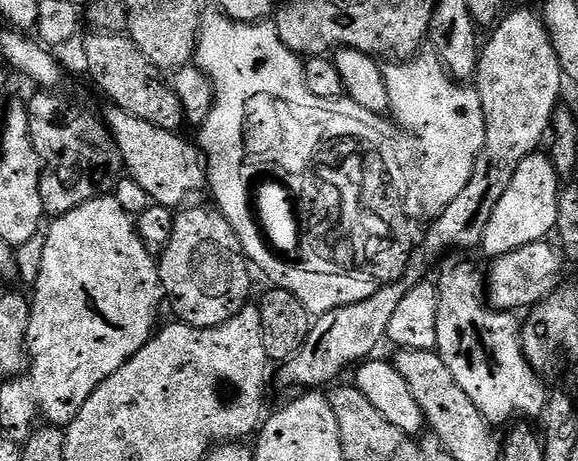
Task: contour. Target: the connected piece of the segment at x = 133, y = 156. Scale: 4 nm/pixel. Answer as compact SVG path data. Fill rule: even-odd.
M119 112L114 122L109 122L108 129L114 135L114 145L118 148L118 157L126 168L126 173L147 193L153 204L162 205L171 211L183 208L201 189L207 188L207 178L200 162L200 157L193 149L186 149L186 145L177 136L177 132L162 129L139 117L132 117L128 113Z

